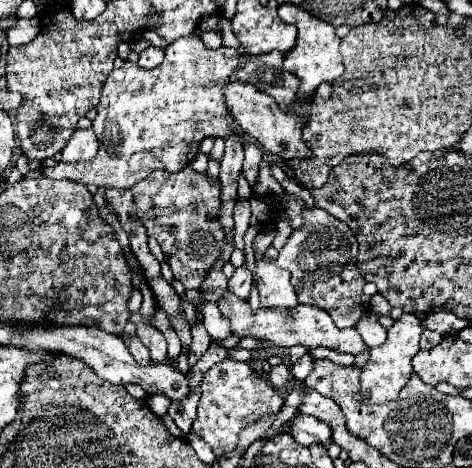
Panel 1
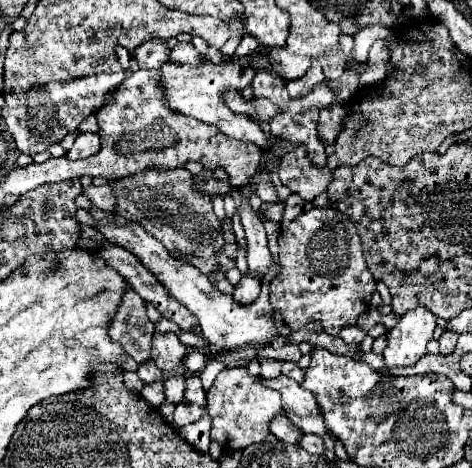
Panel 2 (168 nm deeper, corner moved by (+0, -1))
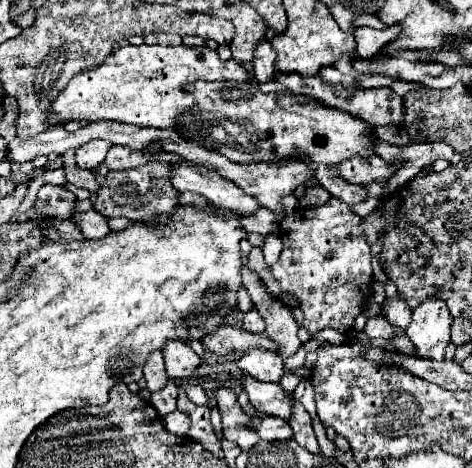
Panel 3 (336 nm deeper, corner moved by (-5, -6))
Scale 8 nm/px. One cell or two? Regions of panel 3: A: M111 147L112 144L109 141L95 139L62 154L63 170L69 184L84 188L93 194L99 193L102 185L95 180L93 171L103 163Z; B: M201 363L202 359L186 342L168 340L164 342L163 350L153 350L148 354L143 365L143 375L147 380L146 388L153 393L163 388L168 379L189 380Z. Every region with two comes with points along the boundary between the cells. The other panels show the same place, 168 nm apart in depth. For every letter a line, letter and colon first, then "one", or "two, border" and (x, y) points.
A: two, border (76, 149), (74, 151), (74, 162), (79, 167), (92, 171)
B: two, border (162, 350), (163, 367), (168, 378)

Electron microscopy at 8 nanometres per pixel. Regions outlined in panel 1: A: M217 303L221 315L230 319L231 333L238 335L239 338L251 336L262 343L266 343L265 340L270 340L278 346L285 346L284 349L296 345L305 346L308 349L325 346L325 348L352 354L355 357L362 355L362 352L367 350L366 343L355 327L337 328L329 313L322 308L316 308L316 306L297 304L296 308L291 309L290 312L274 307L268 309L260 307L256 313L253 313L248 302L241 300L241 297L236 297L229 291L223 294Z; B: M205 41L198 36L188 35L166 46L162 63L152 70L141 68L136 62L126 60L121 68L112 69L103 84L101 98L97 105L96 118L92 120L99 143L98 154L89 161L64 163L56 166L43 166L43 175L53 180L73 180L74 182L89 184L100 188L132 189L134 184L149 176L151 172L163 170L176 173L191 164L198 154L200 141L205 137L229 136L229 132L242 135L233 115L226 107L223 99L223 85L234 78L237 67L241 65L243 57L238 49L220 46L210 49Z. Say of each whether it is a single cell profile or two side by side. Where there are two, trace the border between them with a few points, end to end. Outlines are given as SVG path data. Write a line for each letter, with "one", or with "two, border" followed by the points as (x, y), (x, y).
A: one
B: one

